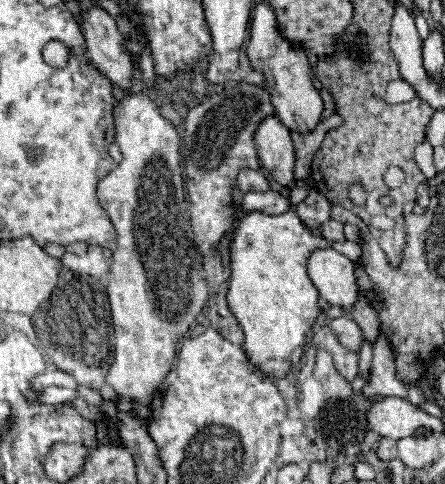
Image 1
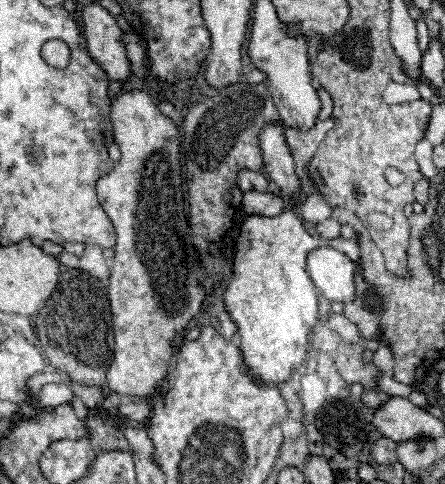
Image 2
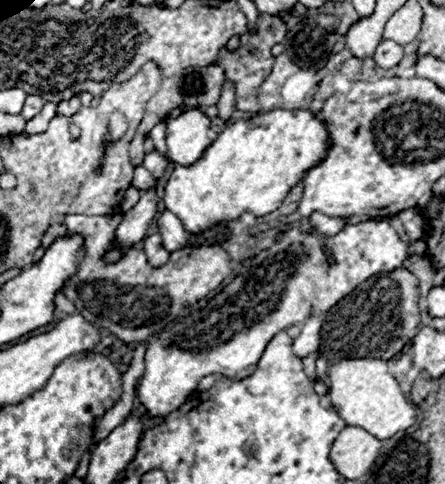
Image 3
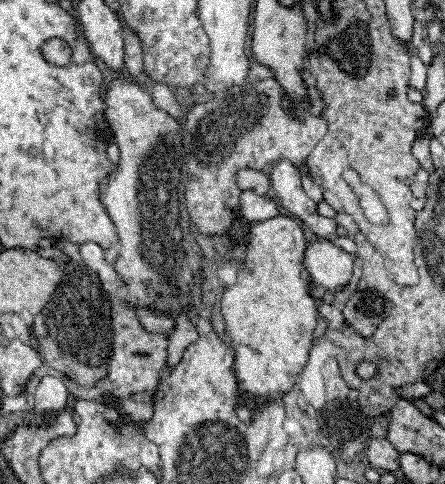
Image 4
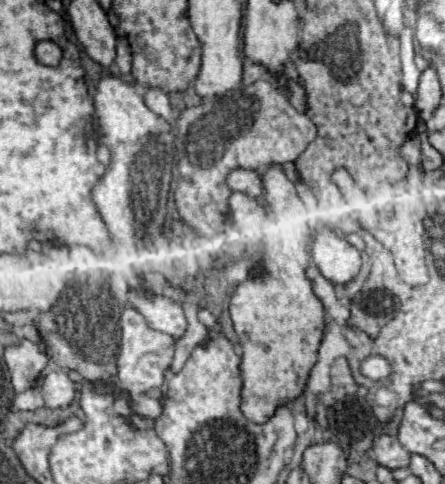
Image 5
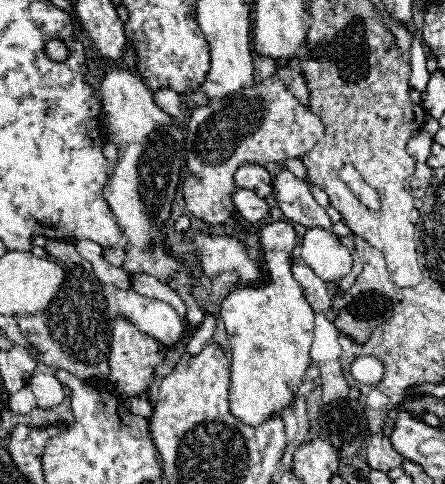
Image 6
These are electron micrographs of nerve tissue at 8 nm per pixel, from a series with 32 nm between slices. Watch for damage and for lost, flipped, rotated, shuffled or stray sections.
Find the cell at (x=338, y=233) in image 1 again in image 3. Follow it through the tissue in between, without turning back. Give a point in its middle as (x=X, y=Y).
(x=156, y=163)

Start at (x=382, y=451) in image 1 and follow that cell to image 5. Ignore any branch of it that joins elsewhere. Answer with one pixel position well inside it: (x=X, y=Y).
(x=390, y=453)

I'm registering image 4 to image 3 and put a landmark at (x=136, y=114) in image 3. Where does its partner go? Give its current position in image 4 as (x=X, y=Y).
(x=377, y=239)

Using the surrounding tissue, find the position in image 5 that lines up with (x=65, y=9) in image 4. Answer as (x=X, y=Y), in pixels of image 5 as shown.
(x=56, y=11)

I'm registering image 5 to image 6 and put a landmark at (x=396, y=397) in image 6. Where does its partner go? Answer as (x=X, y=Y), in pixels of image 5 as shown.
(x=405, y=395)

